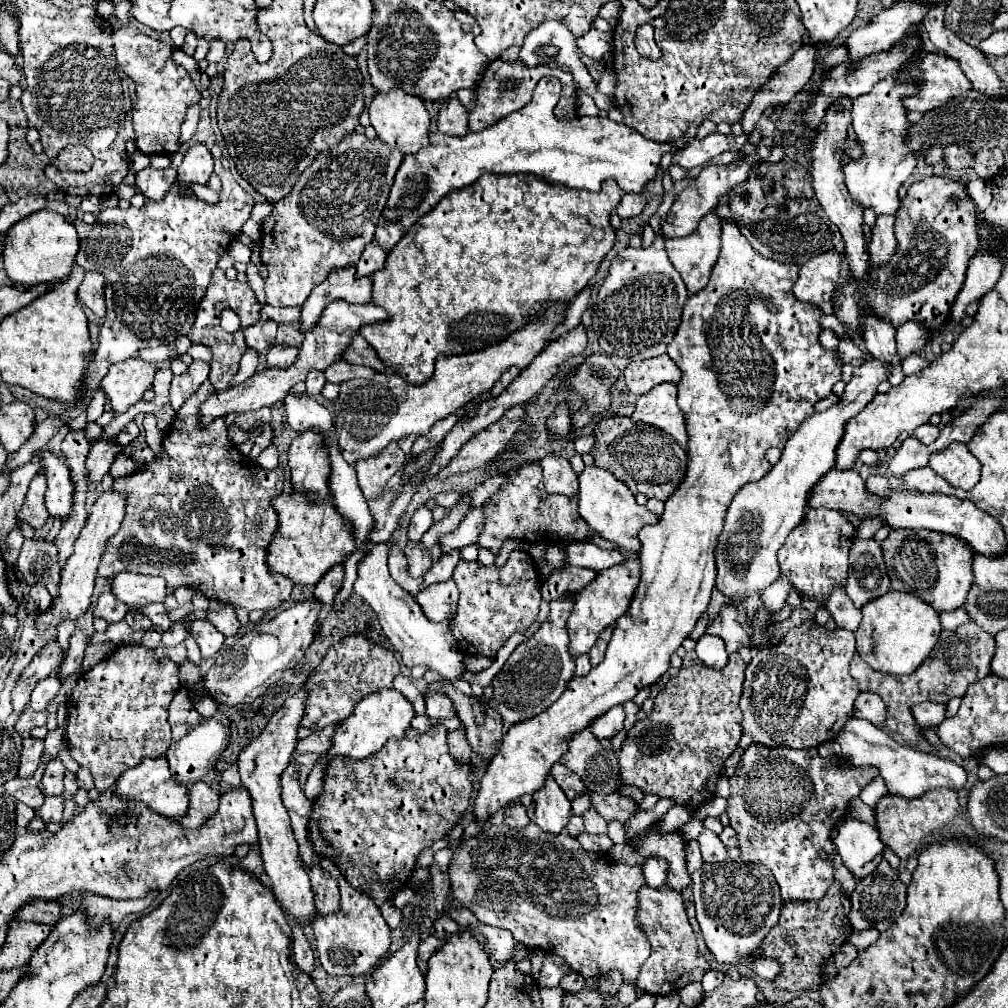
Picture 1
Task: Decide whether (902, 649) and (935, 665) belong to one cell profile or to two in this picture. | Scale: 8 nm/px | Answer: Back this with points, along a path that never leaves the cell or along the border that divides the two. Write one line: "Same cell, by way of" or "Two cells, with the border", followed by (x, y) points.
Two cells, with the border (856, 653), (866, 660), (867, 665), (884, 674), (907, 676), (913, 674), (922, 665), (922, 662), (925, 662), (926, 658), (930, 657), (943, 629)

